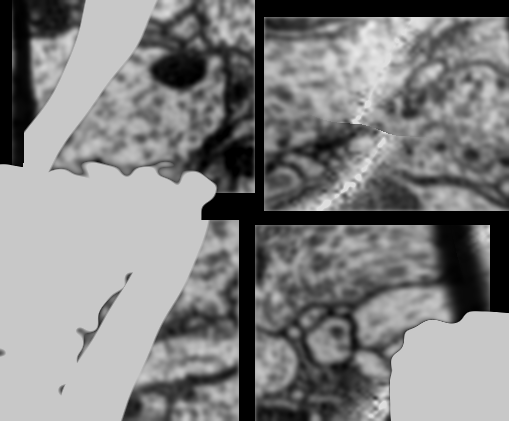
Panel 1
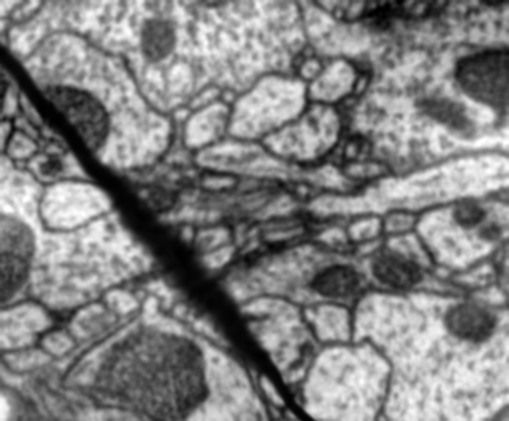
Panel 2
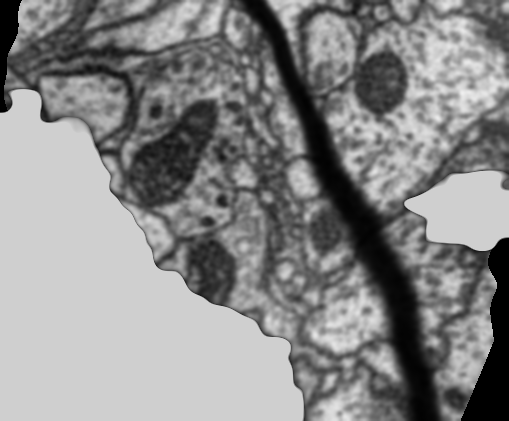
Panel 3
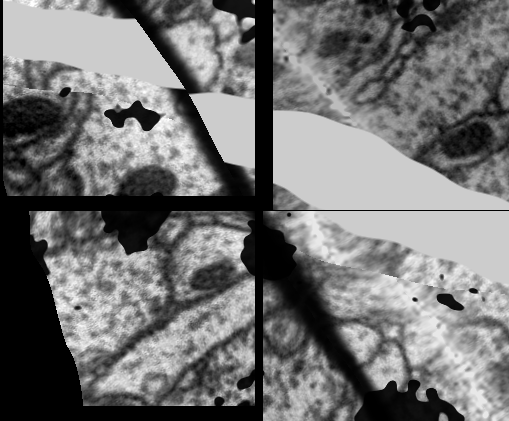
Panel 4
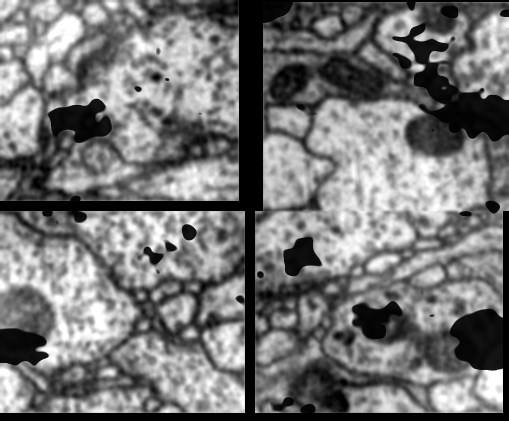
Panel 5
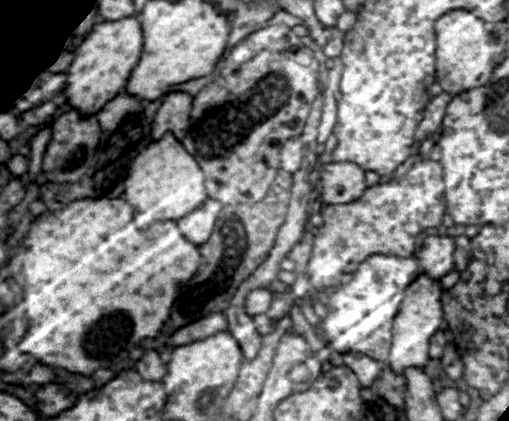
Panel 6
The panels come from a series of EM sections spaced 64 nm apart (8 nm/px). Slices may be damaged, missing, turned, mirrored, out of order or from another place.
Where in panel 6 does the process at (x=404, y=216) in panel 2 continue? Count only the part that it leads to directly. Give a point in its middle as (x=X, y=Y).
(x=263, y=325)

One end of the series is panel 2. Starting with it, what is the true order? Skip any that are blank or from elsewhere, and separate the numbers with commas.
2, 1, 4, 5, 6, 3

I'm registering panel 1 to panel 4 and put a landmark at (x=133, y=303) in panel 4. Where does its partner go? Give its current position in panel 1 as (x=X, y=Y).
(x=204, y=414)

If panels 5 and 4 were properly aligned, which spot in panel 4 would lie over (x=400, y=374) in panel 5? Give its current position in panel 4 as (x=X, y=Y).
(x=292, y=11)

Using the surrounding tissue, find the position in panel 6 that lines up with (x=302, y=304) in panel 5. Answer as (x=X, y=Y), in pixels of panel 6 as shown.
(x=333, y=30)

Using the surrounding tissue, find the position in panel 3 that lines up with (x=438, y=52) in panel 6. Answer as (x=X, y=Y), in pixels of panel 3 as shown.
(x=302, y=54)

